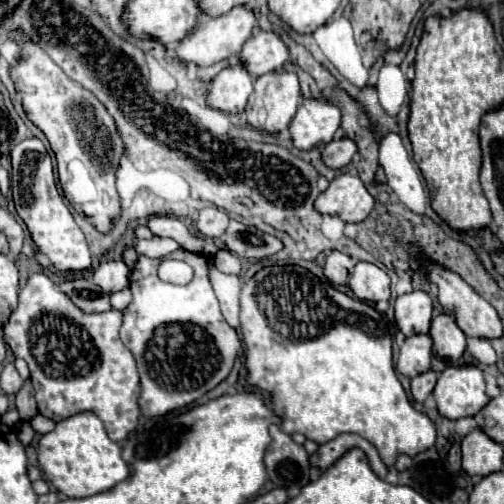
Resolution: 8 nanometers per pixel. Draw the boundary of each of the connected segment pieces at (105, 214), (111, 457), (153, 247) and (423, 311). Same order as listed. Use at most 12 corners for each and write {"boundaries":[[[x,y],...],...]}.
{"boundaries":[[[33,41],[11,69],[67,201],[121,215],[125,143],[105,105]],[[93,411],[41,435],[37,459],[67,497],[129,475]],[[151,237],[137,243],[137,253],[153,259],[179,249],[169,237]],[[425,291],[399,295],[395,321],[405,337],[427,333],[433,303]]]}

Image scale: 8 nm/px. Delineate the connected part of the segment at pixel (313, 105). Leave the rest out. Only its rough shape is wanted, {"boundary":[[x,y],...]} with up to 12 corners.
{"boundary":[[305,99],[289,123],[293,145],[327,145],[341,111]]}

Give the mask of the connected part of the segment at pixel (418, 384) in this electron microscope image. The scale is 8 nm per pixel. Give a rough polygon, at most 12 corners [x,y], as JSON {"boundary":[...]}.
{"boundary":[[427,371],[411,379],[411,395],[423,403],[437,383],[437,373]]}

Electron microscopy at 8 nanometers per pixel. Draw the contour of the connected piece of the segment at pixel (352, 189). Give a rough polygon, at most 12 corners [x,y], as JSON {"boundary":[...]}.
{"boundary":[[337,175],[315,211],[361,223],[375,199],[357,175]]}

